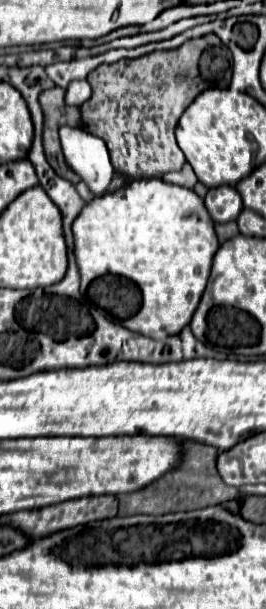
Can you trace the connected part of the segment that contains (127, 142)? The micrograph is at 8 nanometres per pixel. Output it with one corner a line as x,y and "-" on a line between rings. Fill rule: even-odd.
215,34
187,40
175,50
97,66
91,76
87,76
93,96
79,108
81,128
103,138
115,170
127,174
129,180
155,178
159,174
179,170
185,162
185,154
177,146
175,126
185,108
203,90
223,82
225,72
229,86
229,48

